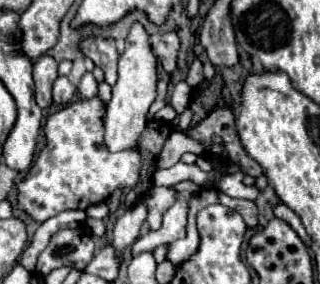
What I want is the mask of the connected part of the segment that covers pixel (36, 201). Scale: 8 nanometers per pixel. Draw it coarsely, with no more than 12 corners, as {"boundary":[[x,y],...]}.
{"boundary":[[99,97],[47,119],[17,185],[35,221],[87,209],[139,179],[139,151],[103,143]]}

